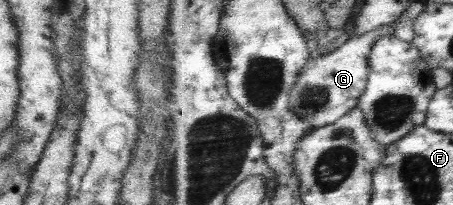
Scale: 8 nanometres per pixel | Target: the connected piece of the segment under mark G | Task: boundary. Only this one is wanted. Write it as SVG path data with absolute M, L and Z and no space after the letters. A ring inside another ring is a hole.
M397 22L377 28L362 36L352 37L340 48L319 58L313 58L299 73L298 84L291 91L291 108L313 126L323 127L339 121L358 107L361 96L367 91L370 78L369 55L379 39L397 33Z

